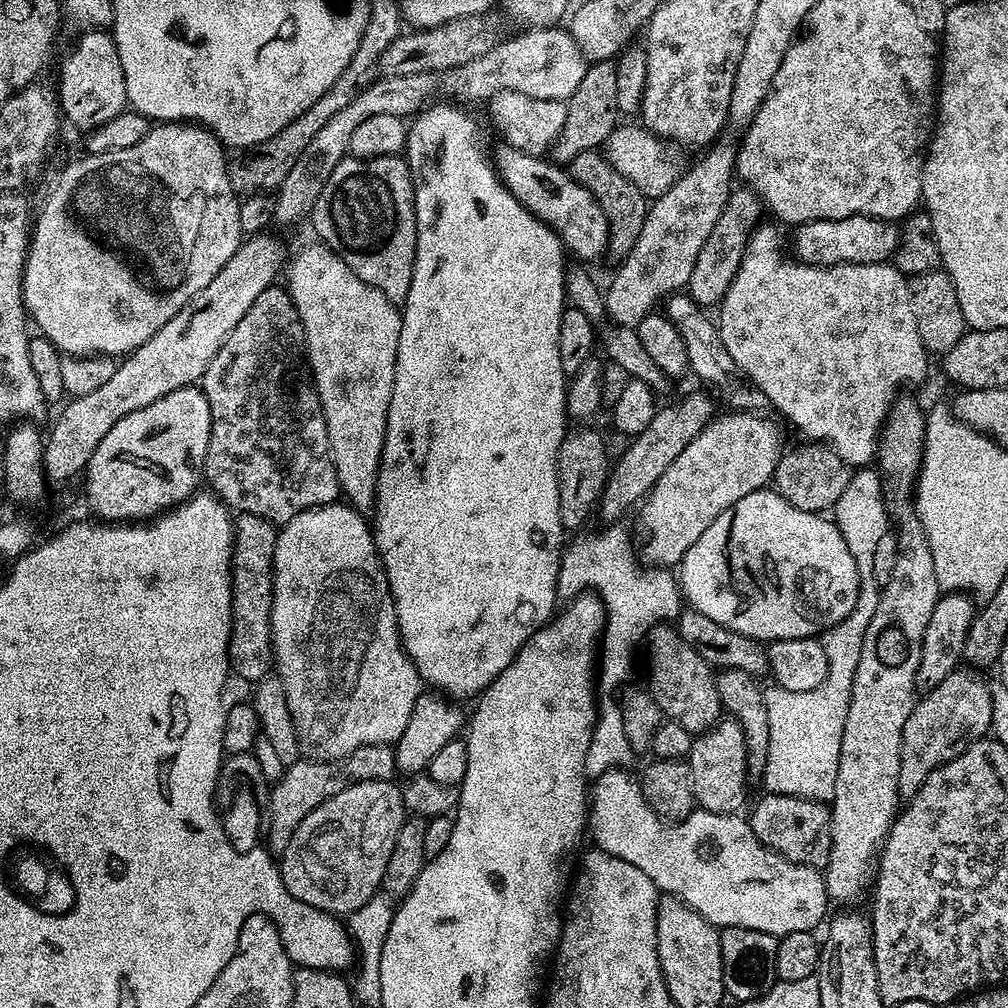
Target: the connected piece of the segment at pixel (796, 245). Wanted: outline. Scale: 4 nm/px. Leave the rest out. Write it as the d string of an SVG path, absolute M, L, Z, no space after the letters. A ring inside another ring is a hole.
M873 216L811 220L809 224L799 225L793 232L796 233L792 240L790 236L790 248L795 259L819 268L835 264L886 264L895 257L896 248L900 245L900 228L893 221Z

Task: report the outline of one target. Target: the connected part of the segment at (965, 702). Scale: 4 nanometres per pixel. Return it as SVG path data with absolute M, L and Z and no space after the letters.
M968 666L957 667L956 671L946 674L938 686L927 689L919 697L917 704L912 707L910 718L906 718L906 726L902 730L902 762L898 770L898 790L901 801L907 802L926 782L926 778L938 766L950 762L961 756L968 749L968 745L985 739L992 727L992 690L989 681L984 681L979 671Z

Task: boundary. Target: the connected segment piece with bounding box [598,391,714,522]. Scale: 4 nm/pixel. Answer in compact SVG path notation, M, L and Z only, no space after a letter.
M707 391L704 392L690 393L681 404L657 407L654 418L650 418L650 426L646 426L642 434L631 437L629 444L632 445L621 454L617 464L615 461L611 465L608 485L604 487L604 492L600 496L598 516L600 512L604 522L619 521L616 519L626 515L632 507L633 511L651 492L658 478L666 474L670 462L674 462L674 458L678 458L678 454L682 454L682 450L686 450L686 446L690 446L693 438L714 419L713 397Z

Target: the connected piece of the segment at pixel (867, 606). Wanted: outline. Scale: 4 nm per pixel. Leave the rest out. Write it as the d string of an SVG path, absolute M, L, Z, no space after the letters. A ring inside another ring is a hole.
M860 466L853 471L850 486L842 490L842 498L838 498L834 509L836 529L846 538L846 546L850 546L850 554L854 554L854 562L858 566L860 593L854 610L841 624L823 633L822 643L828 659L826 678L814 690L786 690L779 686L764 688L766 714L770 718L770 746L764 767L762 783L768 792L777 792L787 796L801 796L807 800L831 801L834 794L834 782L838 778L838 754L842 746L842 734L846 726L846 710L852 701L854 686L854 670L858 670L858 658L862 658L862 638L866 638L866 626L870 626L870 618L874 618L874 610L878 610L878 602L882 591L881 585L874 578L874 550L878 546L882 534L890 531L890 505L886 499L886 484L881 473L872 466Z

